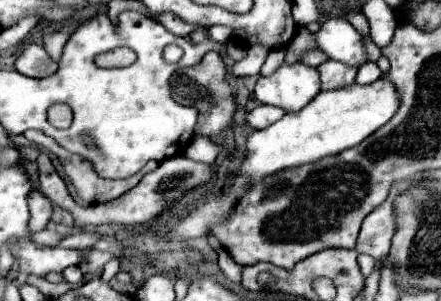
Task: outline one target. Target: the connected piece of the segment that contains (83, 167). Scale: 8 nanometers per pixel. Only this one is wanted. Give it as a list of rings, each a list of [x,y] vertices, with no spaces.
[[[27,130],[25,138],[31,140],[31,142],[35,142],[41,148],[47,148],[55,156],[59,156],[59,162],[63,164],[65,174],[71,178],[77,194],[85,202],[89,202],[89,204],[101,204],[101,202],[109,202],[109,200],[119,198],[121,194],[125,194],[127,190],[131,190],[147,172],[155,170],[157,164],[159,164],[157,160],[151,160],[151,162],[147,162],[143,169],[141,169],[141,172],[137,172],[131,178],[125,178],[125,180],[103,180],[103,178],[97,176],[97,172],[93,170],[91,162],[83,160],[77,154],[67,152],[65,148],[61,148],[53,138],[45,136],[43,132],[39,132],[39,130]]]

